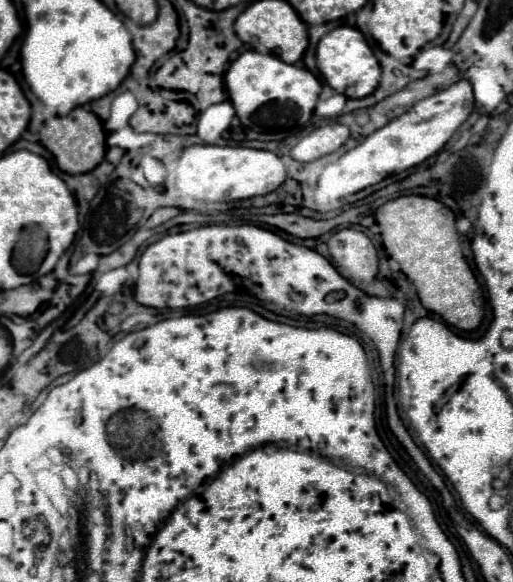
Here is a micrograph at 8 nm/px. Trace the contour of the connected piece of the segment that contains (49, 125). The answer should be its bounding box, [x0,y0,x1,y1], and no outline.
[39,107,107,173]

